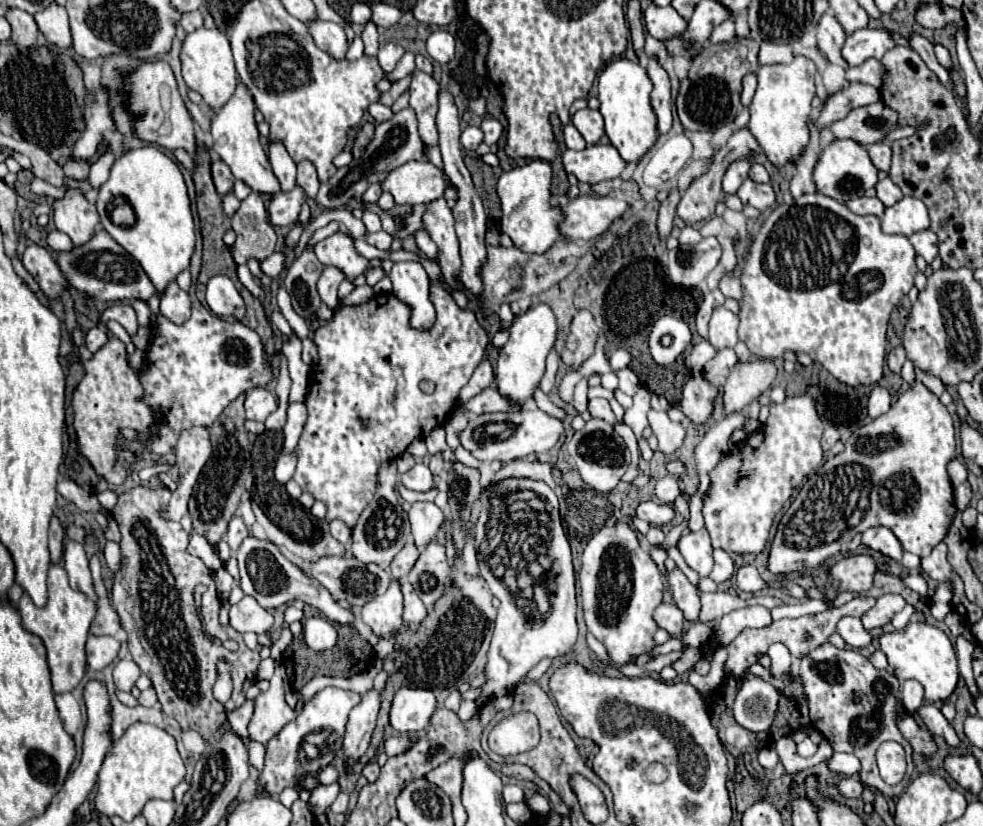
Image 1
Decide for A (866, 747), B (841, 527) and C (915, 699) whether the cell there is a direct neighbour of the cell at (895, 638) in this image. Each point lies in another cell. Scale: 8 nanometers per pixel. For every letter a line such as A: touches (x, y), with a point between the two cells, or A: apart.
A: touches (895, 675)
B: apart
C: touches (918, 682)

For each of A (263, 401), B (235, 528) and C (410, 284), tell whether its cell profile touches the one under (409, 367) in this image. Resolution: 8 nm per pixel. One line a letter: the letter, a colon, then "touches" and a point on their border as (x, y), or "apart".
A: apart
B: apart
C: touches (410, 309)

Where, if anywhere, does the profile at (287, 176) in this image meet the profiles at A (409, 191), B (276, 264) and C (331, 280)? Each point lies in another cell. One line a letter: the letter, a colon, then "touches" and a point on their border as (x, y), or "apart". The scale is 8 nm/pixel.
A: apart
B: apart
C: apart

